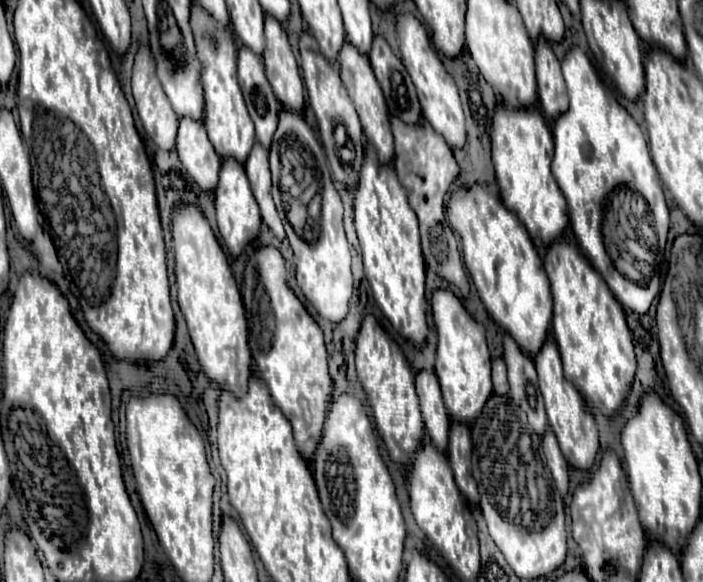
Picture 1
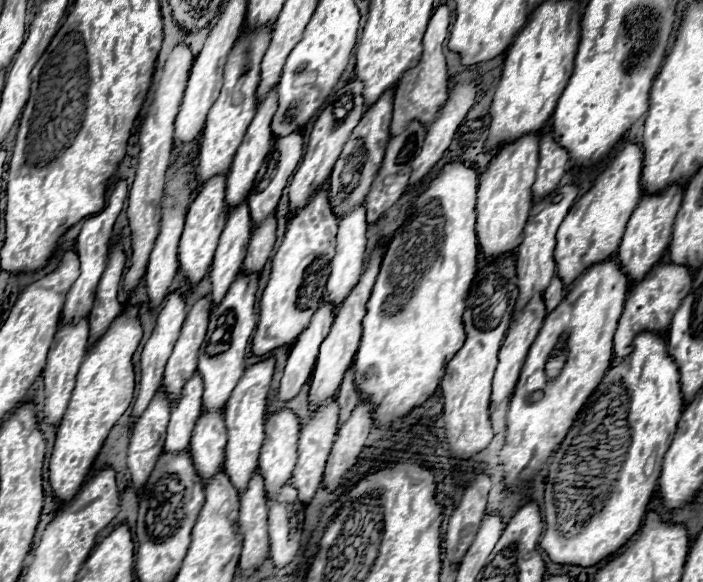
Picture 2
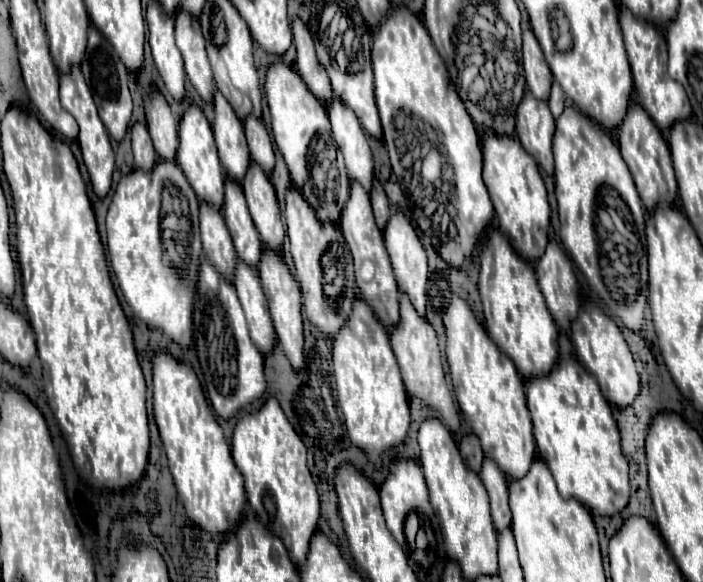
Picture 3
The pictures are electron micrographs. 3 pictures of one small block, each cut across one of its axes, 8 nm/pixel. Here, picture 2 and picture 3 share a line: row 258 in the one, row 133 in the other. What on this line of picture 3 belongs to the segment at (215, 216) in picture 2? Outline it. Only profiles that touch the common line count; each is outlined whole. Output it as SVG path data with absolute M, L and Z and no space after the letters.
M192 104L182 120L180 120L180 146L178 146L178 156L176 156L176 162L178 166L182 168L184 176L188 178L196 198L200 202L206 202L206 204L212 204L214 208L220 210L222 206L222 200L224 200L224 174L222 174L222 166L220 166L220 160L218 160L218 152L214 148L214 136L212 136L212 128L206 120L206 116L202 114L202 110Z

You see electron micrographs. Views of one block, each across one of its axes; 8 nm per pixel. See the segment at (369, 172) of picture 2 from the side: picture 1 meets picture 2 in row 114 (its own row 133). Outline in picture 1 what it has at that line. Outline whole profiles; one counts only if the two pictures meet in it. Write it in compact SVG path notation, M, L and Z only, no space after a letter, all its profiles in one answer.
M346 42L340 50L338 62L340 62L340 78L342 78L342 82L348 90L348 96L354 102L354 108L358 112L358 118L360 118L366 140L376 150L378 160L382 164L390 164L392 156L394 156L394 140L392 140L392 130L390 130L390 118L388 118L388 112L386 112L386 102L384 102L384 96L382 96L382 88L378 88L378 80L374 80L374 72L370 68L368 58L362 56L352 44Z

